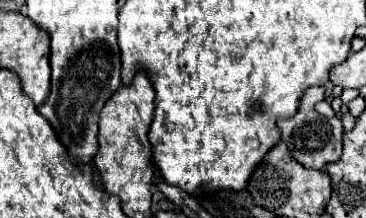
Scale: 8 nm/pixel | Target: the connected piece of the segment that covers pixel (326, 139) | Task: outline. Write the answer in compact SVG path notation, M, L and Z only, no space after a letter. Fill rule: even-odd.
M319 86L319 88L307 88L305 94L301 96L299 100L299 110L295 116L291 118L285 118L285 120L277 120L277 126L281 128L281 134L283 134L283 142L289 146L291 150L291 156L303 164L305 168L315 168L315 170L325 170L325 166L329 162L337 162L343 154L343 144L341 144L341 138L343 138L343 126L341 126L341 120L339 118L323 118L315 112L315 104L319 100L325 98L325 88Z

